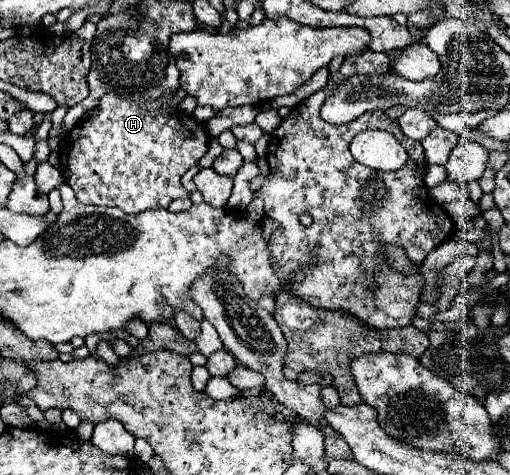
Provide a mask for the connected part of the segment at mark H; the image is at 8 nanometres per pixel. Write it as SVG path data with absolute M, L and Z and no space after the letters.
M105 93L99 99L97 115L83 119L61 139L59 153L67 161L61 163L61 173L81 203L119 207L121 211L135 215L147 209L169 207L173 199L189 197L187 189L181 185L181 177L207 153L209 135L205 125L199 123L193 115L179 113L179 109L171 109L171 113L161 113L173 97L175 93L163 93L159 99L153 101L127 101L125 97L119 97L115 93Z

